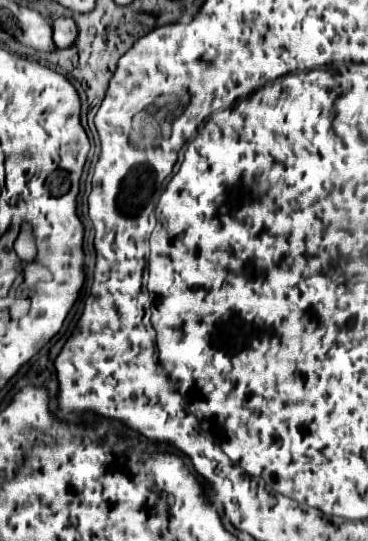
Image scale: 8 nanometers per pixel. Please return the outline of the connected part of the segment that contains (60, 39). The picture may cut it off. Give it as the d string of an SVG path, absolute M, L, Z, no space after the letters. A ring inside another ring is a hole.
M57 16L53 20L53 40L57 44L57 48L71 48L77 40L77 26L73 22L73 18L65 18L65 16Z

